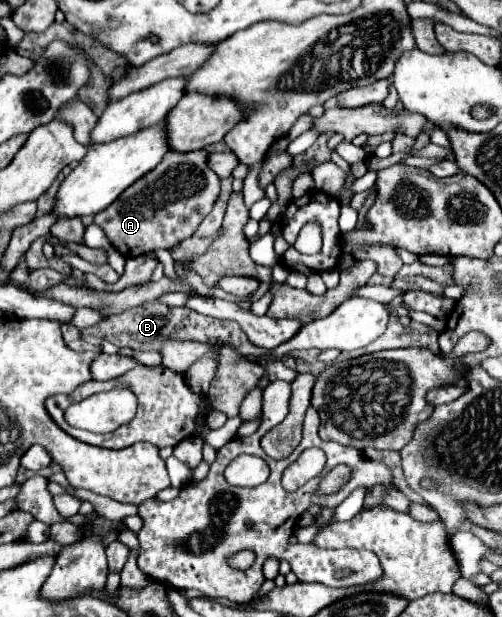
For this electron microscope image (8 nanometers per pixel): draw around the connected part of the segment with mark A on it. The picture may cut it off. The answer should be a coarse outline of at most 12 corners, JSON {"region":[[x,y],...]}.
{"region":[[206,150],[168,152],[94,216],[126,258],[190,238],[220,194]]}

